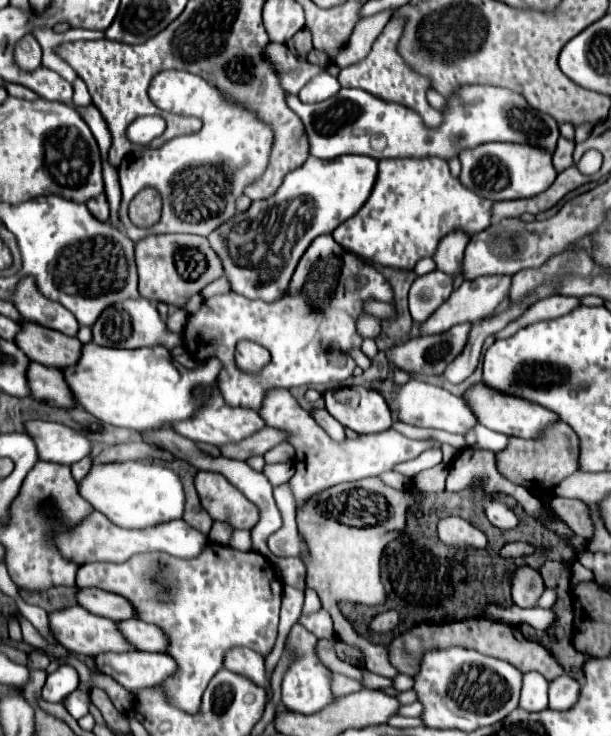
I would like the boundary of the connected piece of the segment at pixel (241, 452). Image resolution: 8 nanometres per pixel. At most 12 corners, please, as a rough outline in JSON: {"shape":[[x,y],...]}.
{"shape":[[264,426],[254,436],[222,446],[226,458],[248,460],[288,440],[288,432]]}

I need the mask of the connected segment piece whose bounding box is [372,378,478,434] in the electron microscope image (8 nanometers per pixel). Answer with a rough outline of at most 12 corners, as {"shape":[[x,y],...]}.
{"shape":[[410,378],[384,394],[400,422],[466,434],[478,424],[464,398]]}

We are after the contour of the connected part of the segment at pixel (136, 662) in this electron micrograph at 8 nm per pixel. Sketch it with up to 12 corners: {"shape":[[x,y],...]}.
{"shape":[[100,654],[96,666],[124,688],[162,684],[178,672],[168,654]]}

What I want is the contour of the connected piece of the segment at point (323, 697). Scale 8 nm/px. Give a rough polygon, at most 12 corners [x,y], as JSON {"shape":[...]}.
{"shape":[[298,624],[286,638],[292,656],[282,704],[314,714],[336,700],[318,638]]}

